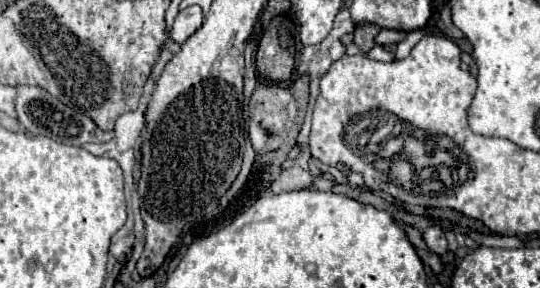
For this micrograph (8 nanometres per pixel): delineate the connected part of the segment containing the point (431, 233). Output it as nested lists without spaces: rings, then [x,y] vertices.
[[[437,226],[427,228],[423,232],[423,240],[425,240],[425,244],[429,246],[431,252],[435,252],[435,254],[447,252],[447,240],[445,240],[445,234],[443,234],[441,228],[437,228]]]

